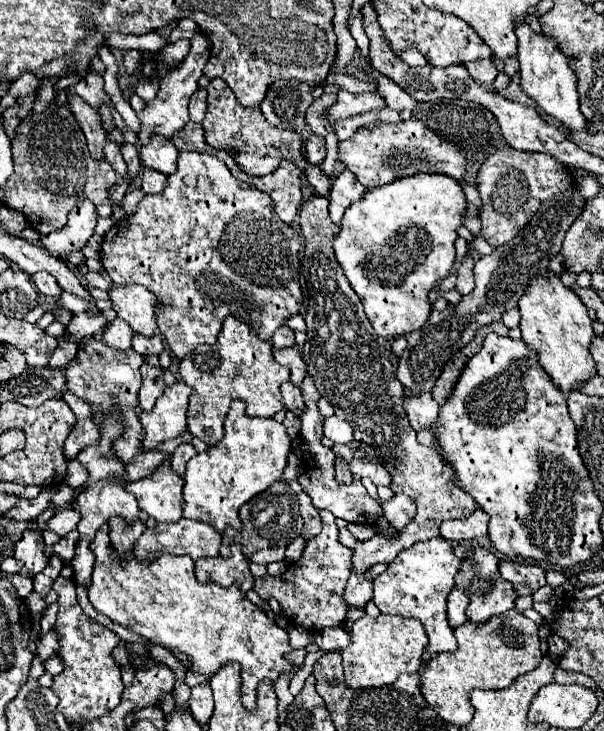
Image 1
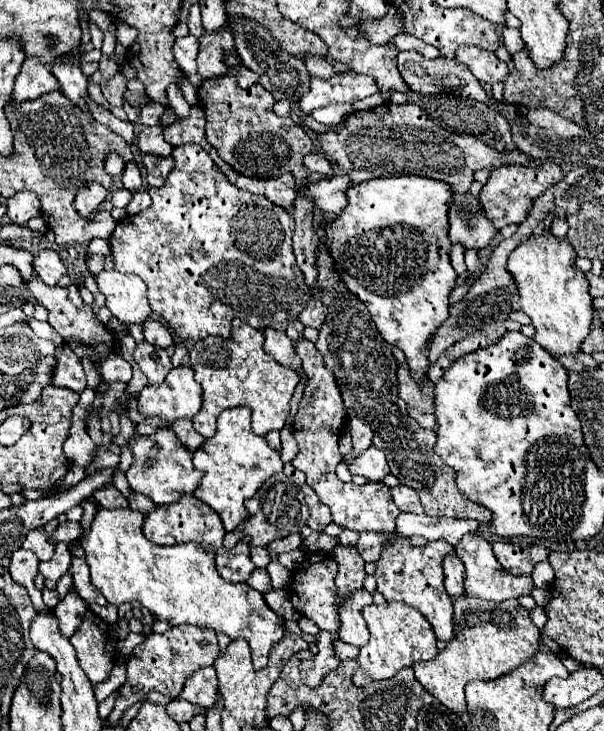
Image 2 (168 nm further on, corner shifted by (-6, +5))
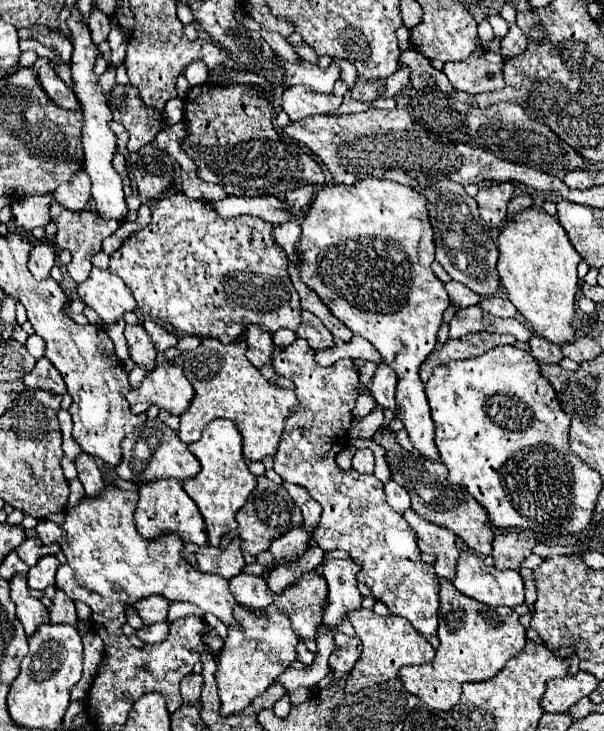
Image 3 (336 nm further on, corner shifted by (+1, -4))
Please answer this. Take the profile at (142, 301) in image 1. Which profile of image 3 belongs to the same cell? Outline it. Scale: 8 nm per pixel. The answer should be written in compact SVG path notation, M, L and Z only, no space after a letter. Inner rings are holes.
M92 269L90 277L78 285L80 299L90 305L104 323L114 325L128 311L136 311L134 297L126 283L110 271Z

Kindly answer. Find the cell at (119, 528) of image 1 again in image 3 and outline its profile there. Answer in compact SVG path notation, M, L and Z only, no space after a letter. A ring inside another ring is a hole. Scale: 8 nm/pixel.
M80 455L76 459L76 469L78 469L78 477L86 489L86 497L94 499L104 491L104 481L102 481L102 473L96 467L96 463L88 457L88 455Z

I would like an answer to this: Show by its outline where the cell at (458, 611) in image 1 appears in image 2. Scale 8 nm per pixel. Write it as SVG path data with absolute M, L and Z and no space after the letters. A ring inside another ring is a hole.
M455 550L445 556L443 568L445 568L445 588L447 588L447 594L449 596L463 594L465 592L465 586L463 586L463 574L465 574L465 570L463 570L463 562L457 560Z

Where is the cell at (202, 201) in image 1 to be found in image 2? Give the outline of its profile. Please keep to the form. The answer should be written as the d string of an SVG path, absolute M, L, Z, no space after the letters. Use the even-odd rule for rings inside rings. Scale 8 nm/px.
M185 144L173 148L173 158L175 168L169 172L165 184L149 190L153 204L117 222L109 238L115 270L137 274L147 284L151 310L161 316L183 342L197 342L209 334L229 338L233 318L241 318L257 330L269 326L285 330L303 312L309 290L293 256L291 236L295 220L287 210L265 196L235 188L201 146Z

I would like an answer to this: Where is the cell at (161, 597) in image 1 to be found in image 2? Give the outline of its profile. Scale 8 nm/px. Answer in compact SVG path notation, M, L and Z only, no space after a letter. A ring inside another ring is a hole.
M99 508L91 530L79 538L85 550L85 560L91 568L93 586L107 598L109 604L121 606L127 600L137 600L151 610L159 620L177 624L195 624L213 628L217 634L227 634L231 640L249 640L253 664L261 670L273 644L283 636L281 618L265 604L263 594L249 584L227 582L215 568L215 552L201 548L197 542L157 546L143 536L143 514L119 508Z

